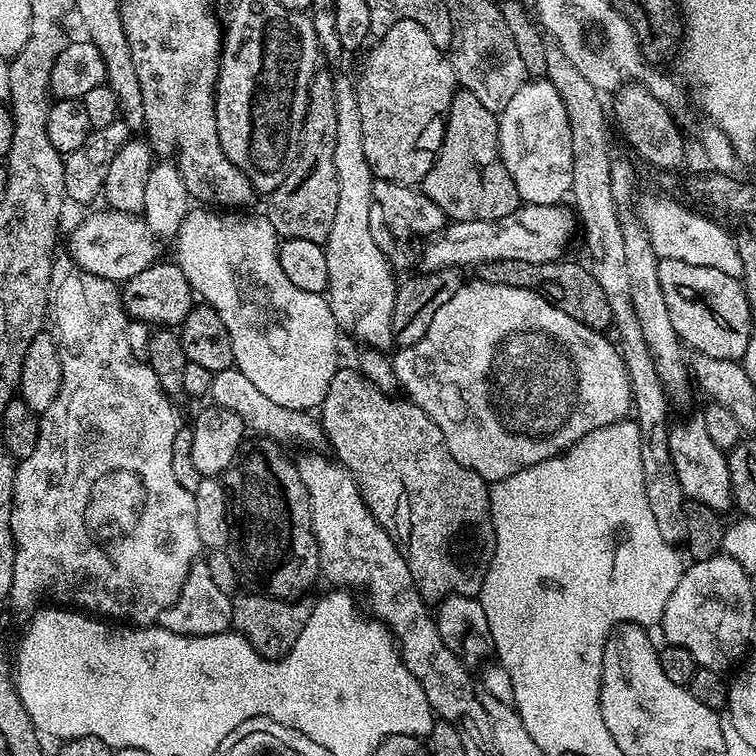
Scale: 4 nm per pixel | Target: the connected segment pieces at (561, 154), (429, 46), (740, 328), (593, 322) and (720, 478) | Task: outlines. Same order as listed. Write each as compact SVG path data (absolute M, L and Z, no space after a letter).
M547 78L525 81L499 113L500 153L523 203L561 203L572 184L572 130L565 103Z
M400 20L394 26L390 26L380 37L376 45L371 45L372 53L368 56L368 61L364 64L364 73L358 76L358 87L356 89L356 101L358 110L362 114L362 147L366 149L366 162L370 162L373 177L381 180L388 180L391 183L419 185L430 174L434 166L436 156L440 152L440 147L444 142L444 128L448 118L448 111L452 105L452 100L458 91L458 81L456 72L452 69L451 59L446 55L445 49L434 46L434 38L418 22L413 20Z
M662 260L658 262L658 282L662 285L662 295L666 298L666 310L670 310L670 322L680 335L681 345L692 347L693 353L701 352L710 358L743 361L746 346L754 334L754 317L750 314L748 299L743 283L722 270L710 270L710 266L690 266L690 262Z
M502 258L488 260L479 265L479 279L497 284L498 286L514 286L525 288L546 297L551 304L556 304L558 310L570 314L570 318L578 318L586 326L597 330L608 330L613 327L610 303L606 300L605 291L598 284L594 274L583 263L575 264L569 258L561 258L550 262L518 262L518 258Z
M696 414L693 420L684 420L681 424L673 423L668 430L670 438L670 458L674 458L674 470L682 486L685 497L697 500L710 510L724 514L733 507L732 483L728 469L728 457L718 446L714 446L710 434L706 431L703 415Z

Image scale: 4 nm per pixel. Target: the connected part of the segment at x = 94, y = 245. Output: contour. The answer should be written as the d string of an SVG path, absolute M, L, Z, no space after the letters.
M103 211L90 213L69 234L66 252L75 264L98 278L126 282L134 278L134 274L142 274L142 270L157 263L159 256L156 255L159 254L161 245L144 219L131 212Z

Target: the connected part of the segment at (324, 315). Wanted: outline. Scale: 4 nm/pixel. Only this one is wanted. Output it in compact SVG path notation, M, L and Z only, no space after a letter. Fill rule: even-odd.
M232 210L200 211L204 212L189 211L182 222L174 241L174 260L182 274L186 274L199 299L214 309L218 318L222 318L234 346L234 366L246 374L246 378L250 378L250 382L254 382L270 402L303 412L319 409L328 393L330 378L334 378L341 363L339 348L342 336L327 299L319 292L298 290L298 286L286 278L280 265L281 237L277 236L267 215L248 216L252 214L237 214Z

